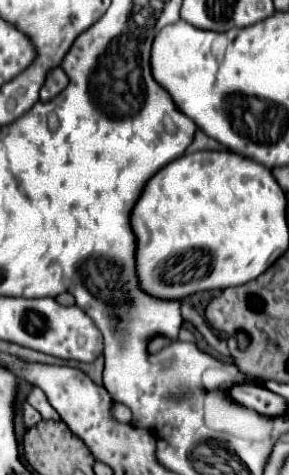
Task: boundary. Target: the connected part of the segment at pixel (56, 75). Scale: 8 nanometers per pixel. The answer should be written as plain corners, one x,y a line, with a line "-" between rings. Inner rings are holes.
61,67
53,69
49,75
47,75
47,81
41,89
41,101
51,101
55,95
59,95
65,87
67,87
69,79
65,75
65,71

